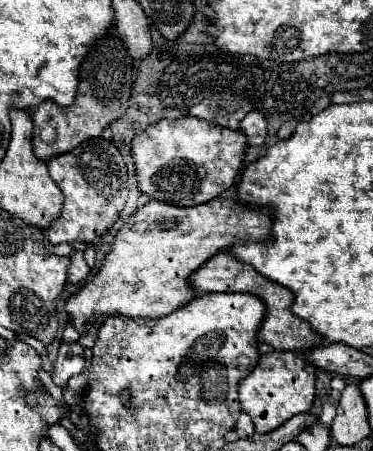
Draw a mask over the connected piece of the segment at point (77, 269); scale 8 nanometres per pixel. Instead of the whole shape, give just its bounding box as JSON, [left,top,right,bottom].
[68,251,90,283]

